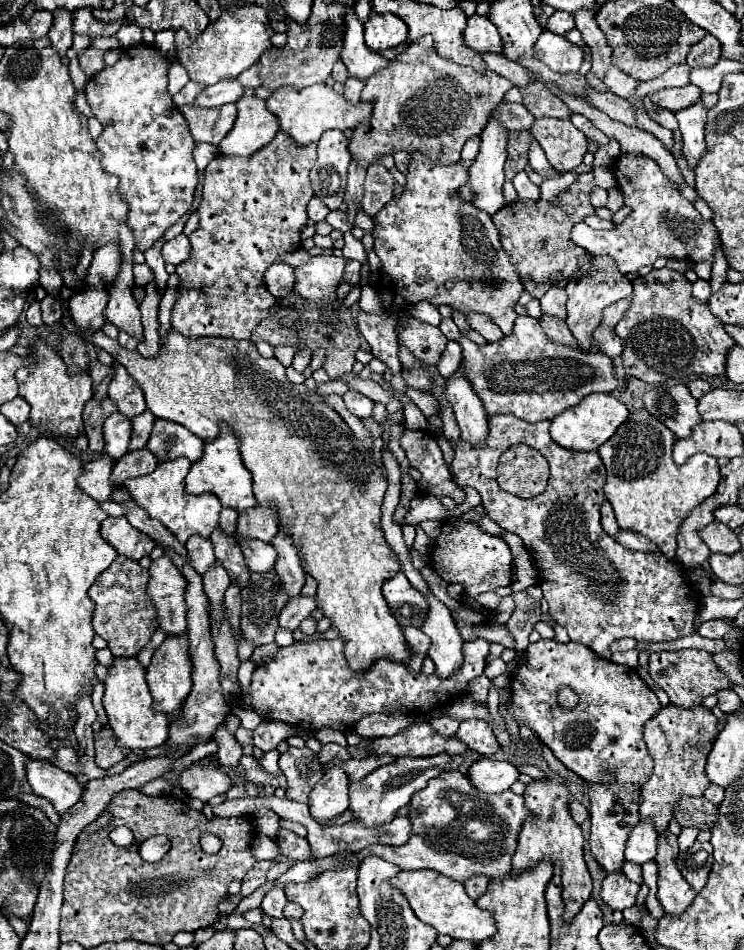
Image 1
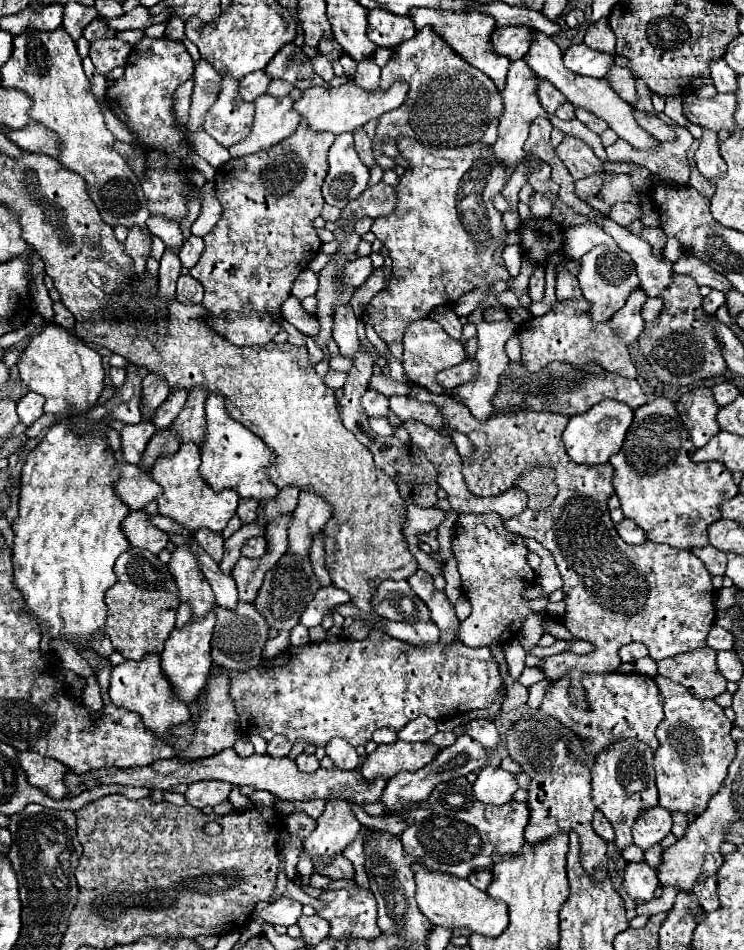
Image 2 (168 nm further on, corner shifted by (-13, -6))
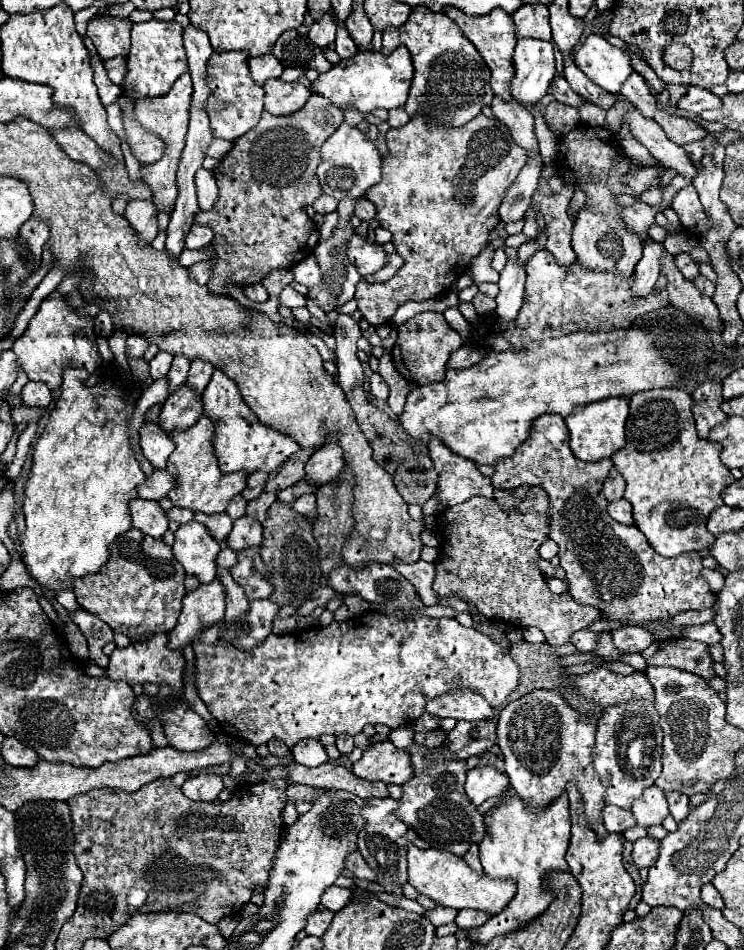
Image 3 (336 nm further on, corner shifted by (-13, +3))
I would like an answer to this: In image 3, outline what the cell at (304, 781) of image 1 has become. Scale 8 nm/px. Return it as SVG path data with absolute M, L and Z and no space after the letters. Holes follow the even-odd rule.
M303 739L297 741L297 745L291 749L293 759L305 767L317 767L325 761L329 761L325 747L319 743L319 739Z

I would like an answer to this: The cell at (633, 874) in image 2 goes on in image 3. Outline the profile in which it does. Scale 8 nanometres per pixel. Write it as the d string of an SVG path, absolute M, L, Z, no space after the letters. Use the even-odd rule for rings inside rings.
M643 837L633 843L633 861L641 869L651 867L657 861L657 855L659 855L659 841L657 839Z

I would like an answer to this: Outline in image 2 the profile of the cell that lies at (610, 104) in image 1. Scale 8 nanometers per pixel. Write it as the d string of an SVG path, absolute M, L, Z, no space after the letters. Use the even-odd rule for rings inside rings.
M635 110L635 120L639 122L639 126L643 126L643 130L647 130L655 140L665 142L665 140L675 140L673 130L657 116L657 114L647 114L641 110Z

